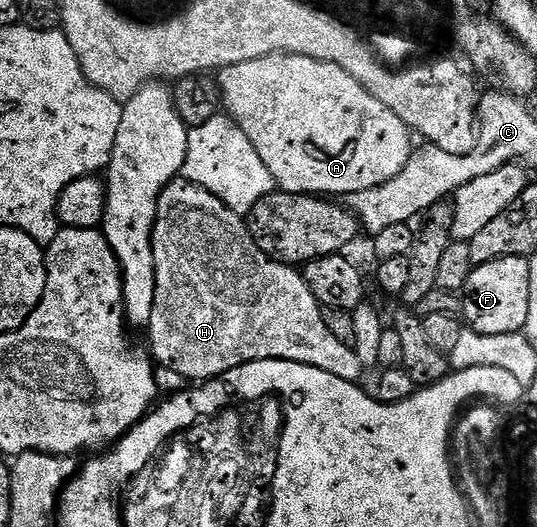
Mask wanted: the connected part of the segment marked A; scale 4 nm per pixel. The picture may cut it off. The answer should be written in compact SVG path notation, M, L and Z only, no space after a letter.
M270 54L257 60L224 66L217 81L221 106L235 123L249 136L249 144L257 148L261 164L269 168L276 187L288 194L316 196L346 196L369 188L377 188L397 172L407 167L413 153L412 131L397 120L381 100L369 96L365 88L349 72L321 60L300 54Z

